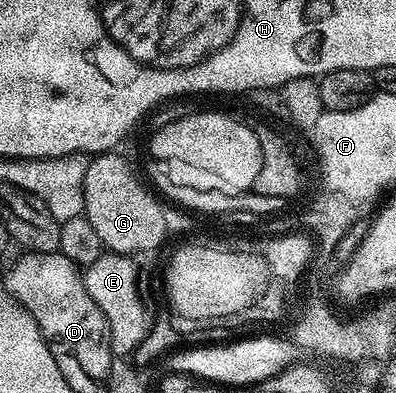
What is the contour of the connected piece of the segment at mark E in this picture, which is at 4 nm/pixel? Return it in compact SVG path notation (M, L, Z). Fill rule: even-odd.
M103 252L93 260L83 271L83 283L93 296L97 308L107 321L111 337L111 352L115 356L134 355L135 349L145 340L153 318L147 315L147 306L143 303L143 294L139 291L139 270L136 259L125 254Z

